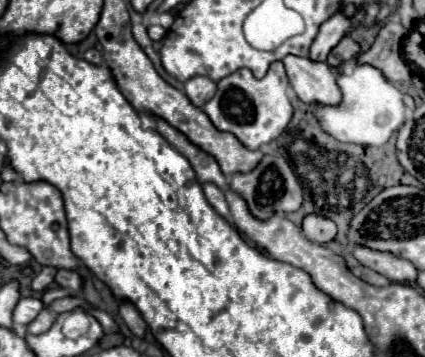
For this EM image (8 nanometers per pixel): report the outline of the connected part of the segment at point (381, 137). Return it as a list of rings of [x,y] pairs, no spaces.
[[[355,64],[351,74],[337,70],[337,84],[343,94],[339,106],[313,106],[315,118],[319,120],[321,128],[341,142],[383,146],[405,120],[405,104],[399,88],[383,78],[383,72],[371,64]]]

